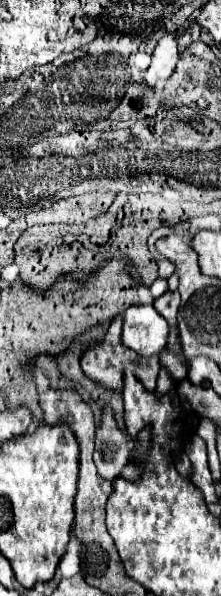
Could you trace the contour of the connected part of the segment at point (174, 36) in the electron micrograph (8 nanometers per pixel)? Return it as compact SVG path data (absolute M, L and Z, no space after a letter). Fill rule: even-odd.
M180 29L180 31L172 31L168 35L164 35L152 55L152 63L150 67L144 71L144 81L148 87L156 87L156 81L166 81L166 77L170 77L174 73L174 67L178 63L178 39L186 33L188 29Z

